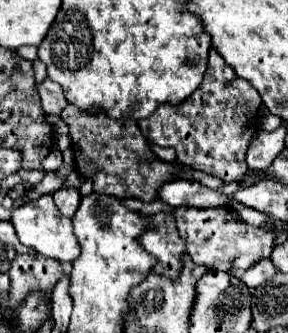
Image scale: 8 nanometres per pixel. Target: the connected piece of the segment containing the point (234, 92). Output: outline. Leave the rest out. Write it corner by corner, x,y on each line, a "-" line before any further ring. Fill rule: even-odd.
211,49
209,69
201,87
185,99
179,107
161,105
153,115
139,121
141,133
159,147
173,147
177,151
177,161
191,165
199,171
215,175
225,183
239,181
245,171
245,151
253,133
257,131
257,113
261,107
261,97
255,87
239,79
231,67

